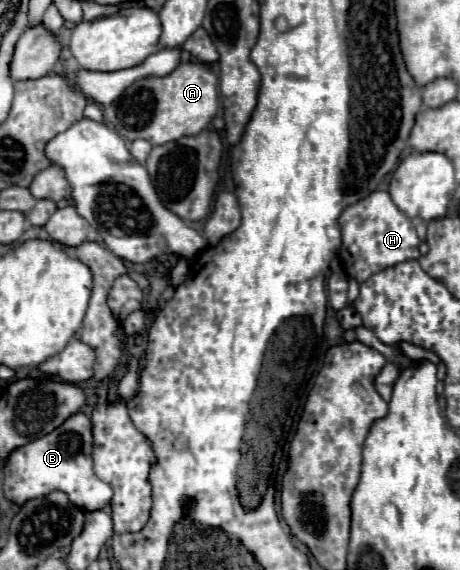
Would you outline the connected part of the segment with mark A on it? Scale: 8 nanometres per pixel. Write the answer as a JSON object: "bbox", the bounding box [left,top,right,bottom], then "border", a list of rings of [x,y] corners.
{"bbox":[104,64,218,144],"border":[[[180,64],[176,72],[164,78],[142,78],[132,84],[118,100],[104,106],[104,120],[126,140],[148,140],[150,144],[166,144],[182,136],[194,136],[204,130],[218,110],[218,78],[206,64]]]}

